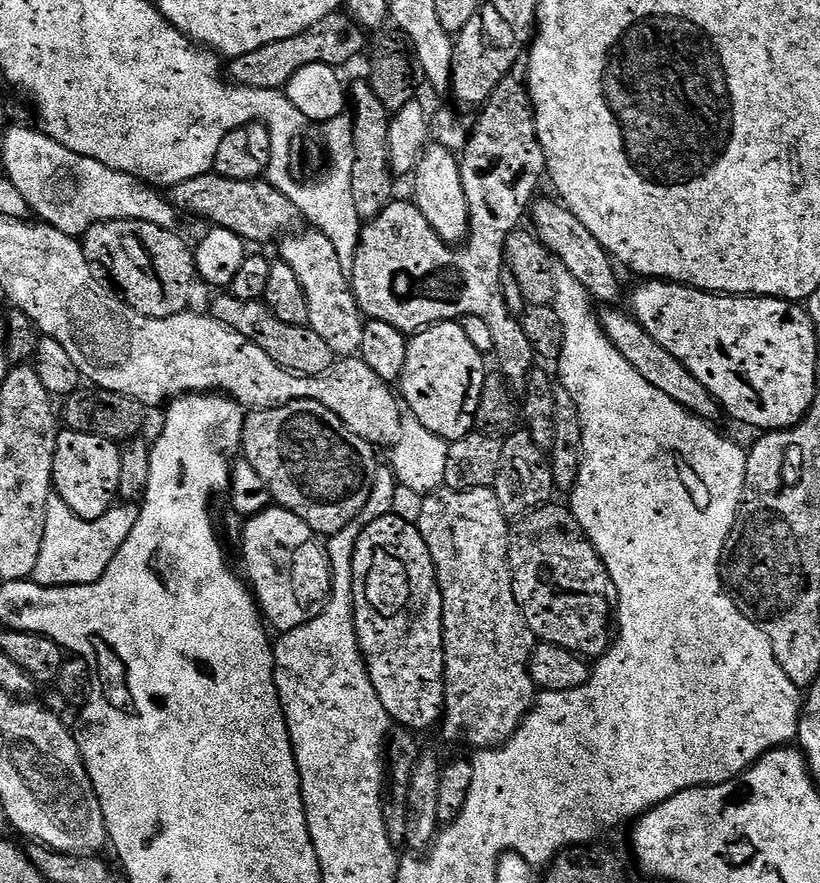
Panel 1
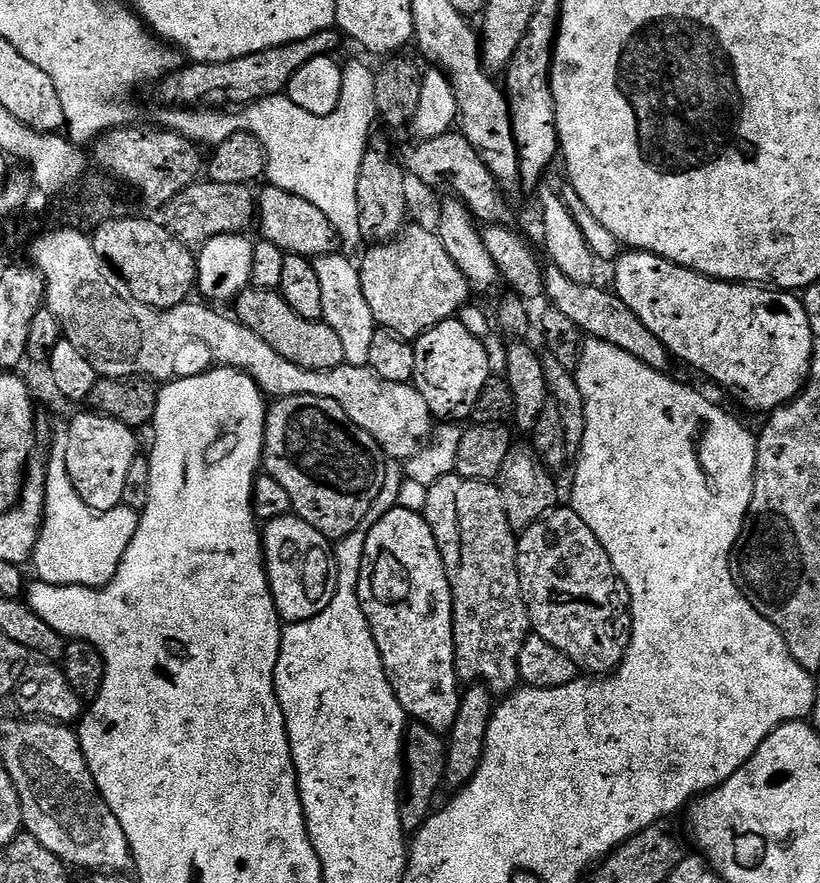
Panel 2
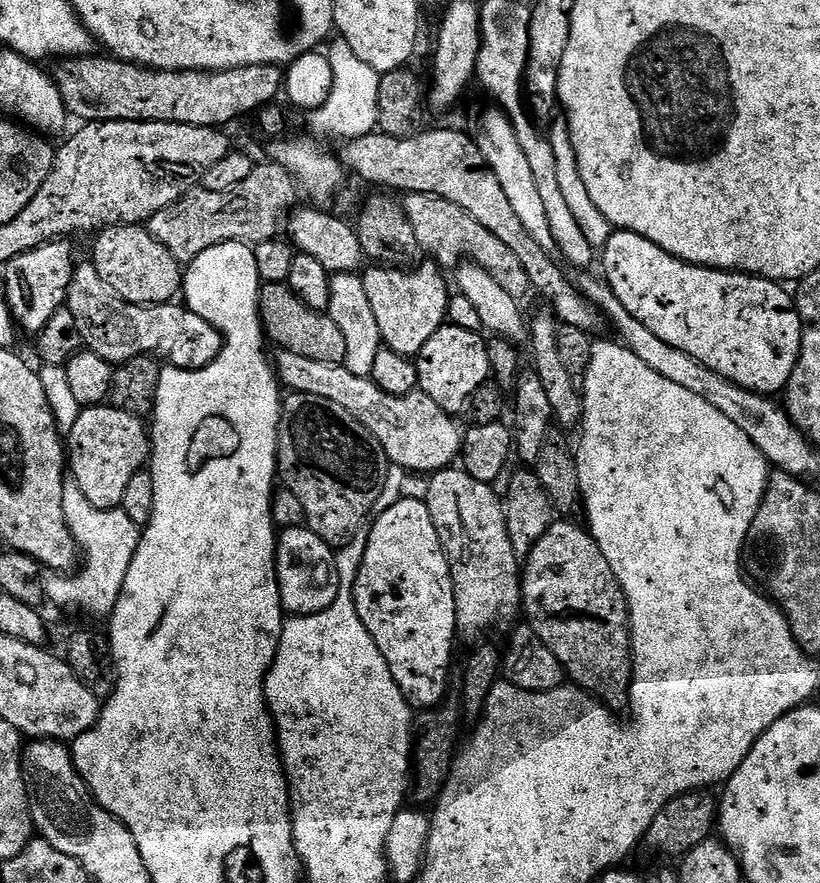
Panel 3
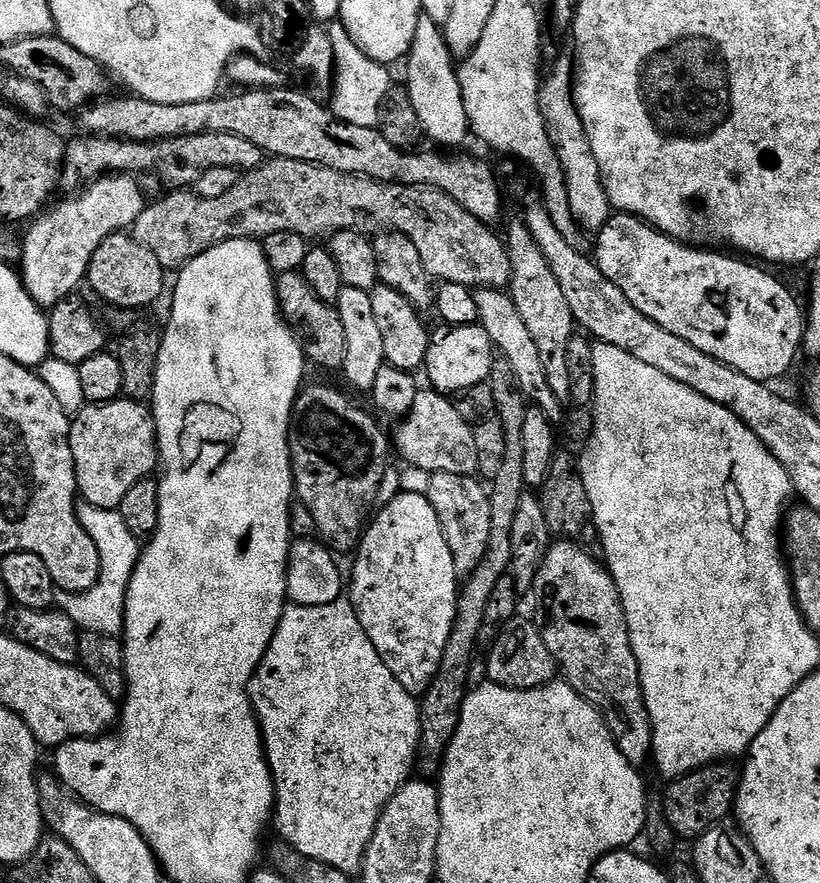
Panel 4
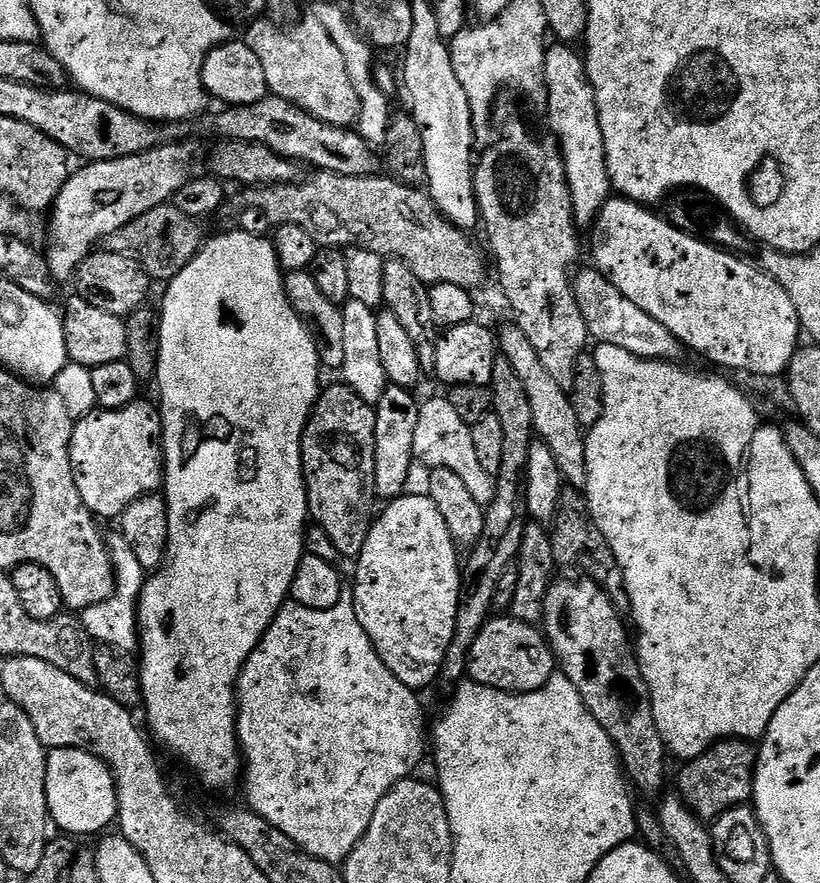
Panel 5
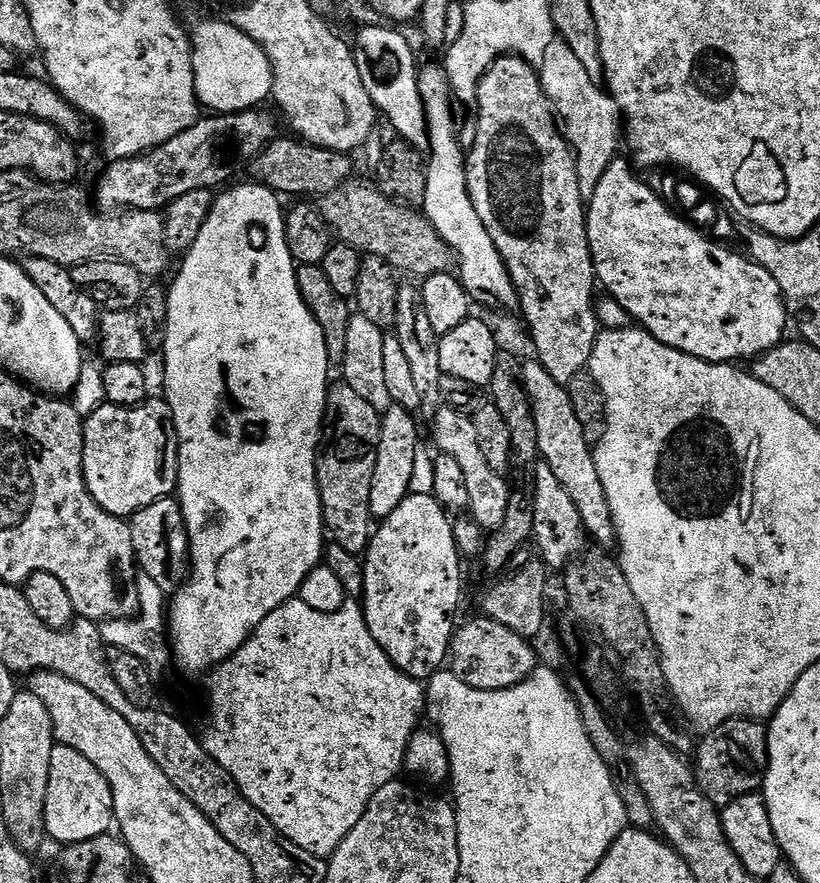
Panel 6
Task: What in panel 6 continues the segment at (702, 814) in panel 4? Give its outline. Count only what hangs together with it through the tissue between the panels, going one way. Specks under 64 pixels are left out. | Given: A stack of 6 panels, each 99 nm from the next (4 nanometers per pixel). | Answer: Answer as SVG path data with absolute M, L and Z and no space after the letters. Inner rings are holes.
M727 720L722 726L708 728L704 741L697 743L694 748L694 771L696 785L710 798L717 809L724 809L727 804L734 802L739 796L751 792L759 793L764 786L764 772L768 769L768 729L758 720Z

